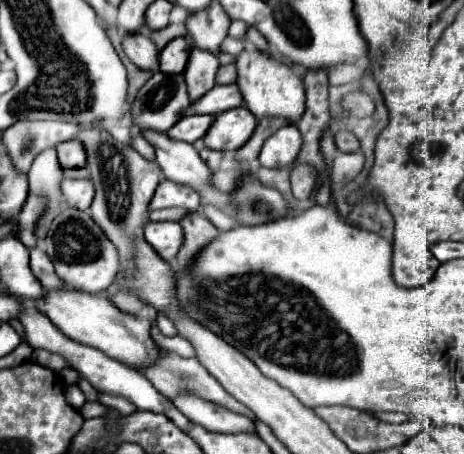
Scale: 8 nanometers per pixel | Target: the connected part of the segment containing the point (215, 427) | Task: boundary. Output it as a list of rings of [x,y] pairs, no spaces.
[[[190,392],[178,394],[176,398],[172,398],[172,404],[184,414],[188,416],[192,422],[202,424],[206,430],[212,432],[242,432],[242,430],[254,430],[254,422],[248,416],[236,414],[220,404],[202,400]]]

